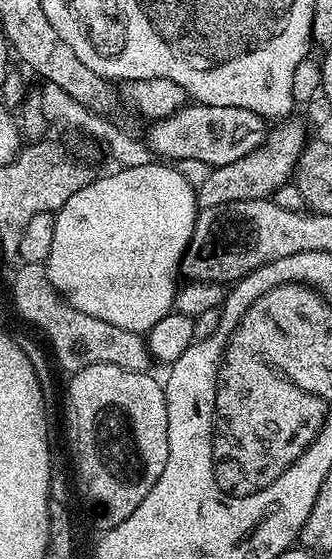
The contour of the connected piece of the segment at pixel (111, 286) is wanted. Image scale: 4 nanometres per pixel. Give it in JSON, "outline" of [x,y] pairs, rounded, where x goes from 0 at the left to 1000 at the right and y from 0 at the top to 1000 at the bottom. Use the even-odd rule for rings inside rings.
{"outline":[[[467,286],[434,293],[434,301],[355,301],[346,311],[319,311],[286,317],[280,326],[265,326],[205,365],[193,365],[163,383],[163,413],[157,415],[157,451],[133,470],[139,492],[154,508],[175,517],[178,526],[211,546],[226,547],[241,558],[265,558],[265,565],[289,565],[289,572],[325,572],[325,580],[349,580],[349,587],[386,587],[386,594],[437,599],[476,572],[527,553],[527,533],[542,517],[542,478],[560,440],[584,413],[584,395],[596,385],[590,374],[590,340],[572,333],[560,315],[539,308],[521,295],[491,293]]]}

